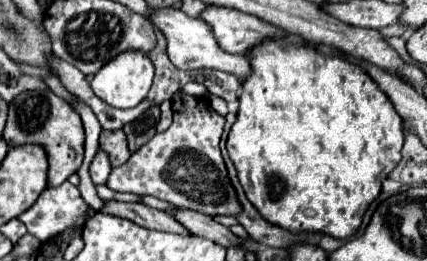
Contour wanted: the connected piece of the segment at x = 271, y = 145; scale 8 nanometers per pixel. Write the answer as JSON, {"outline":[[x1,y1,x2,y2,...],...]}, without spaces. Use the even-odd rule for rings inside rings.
{"outline":[[275,37,275,39,267,39,259,45,255,45,247,53,247,59,251,63,251,75,243,81,243,93,239,97,237,121,233,123,233,127,229,131,229,139,227,139,229,157,237,167,237,173,239,173,241,185,247,193,247,199,257,207,257,211,267,221,271,221,275,225,281,225,289,231,321,231,321,233,329,233,337,239,351,237,359,229,365,209,379,195,383,179,401,161,401,149,403,149,403,143,405,143,403,119,399,117,399,113,391,105,391,99,379,89,379,85,375,81,371,81,371,77,367,73,363,73,357,63,349,63,345,59,345,53,341,53,341,51,337,51,333,55,325,55,317,49,317,45,313,45,309,41,291,43,291,41,285,41,283,37]]}

